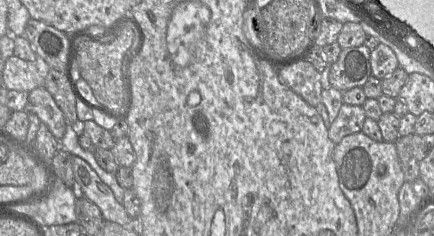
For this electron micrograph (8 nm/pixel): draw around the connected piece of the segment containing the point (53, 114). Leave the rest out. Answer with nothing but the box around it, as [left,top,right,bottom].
[26,86,67,141]

